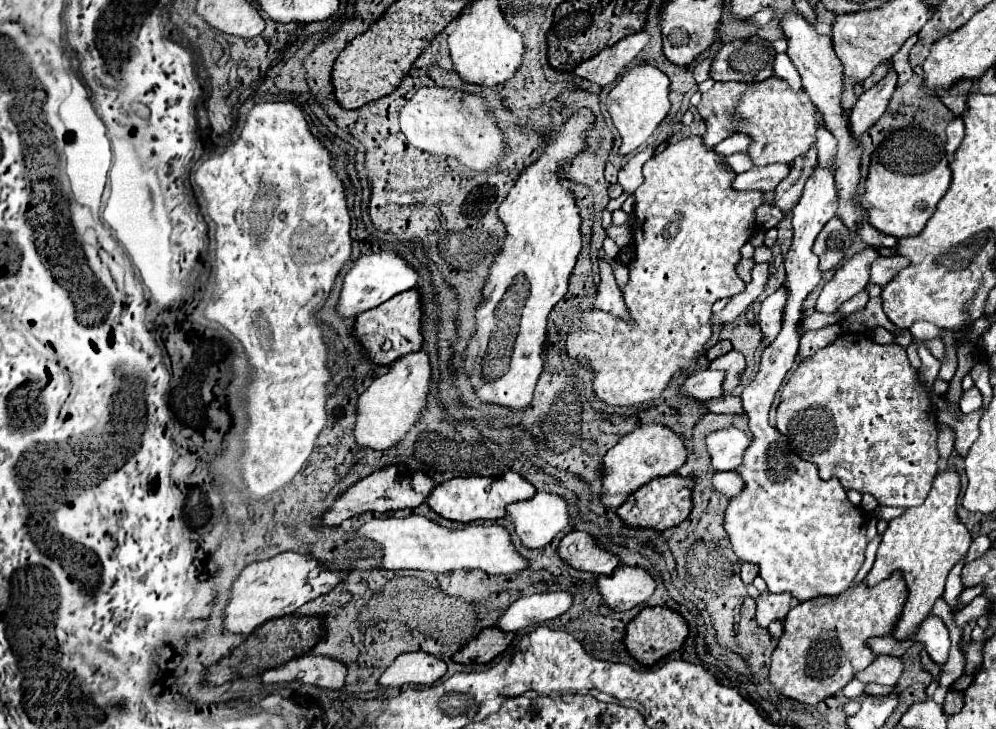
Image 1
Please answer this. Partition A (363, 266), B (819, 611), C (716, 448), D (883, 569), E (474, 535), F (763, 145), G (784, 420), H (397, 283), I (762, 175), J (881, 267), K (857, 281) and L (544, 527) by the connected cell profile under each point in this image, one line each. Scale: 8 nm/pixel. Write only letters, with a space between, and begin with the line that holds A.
A H
B
C
D
E
F
G
I
J
K
L

